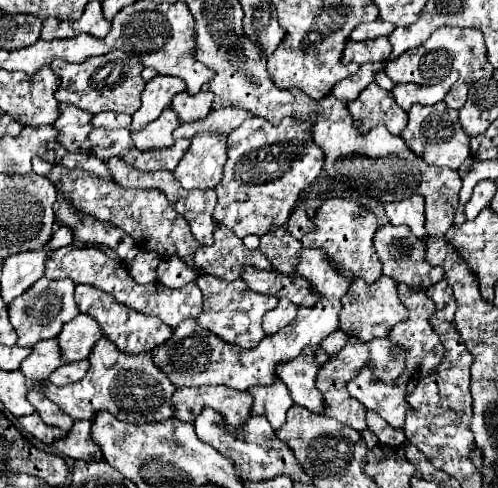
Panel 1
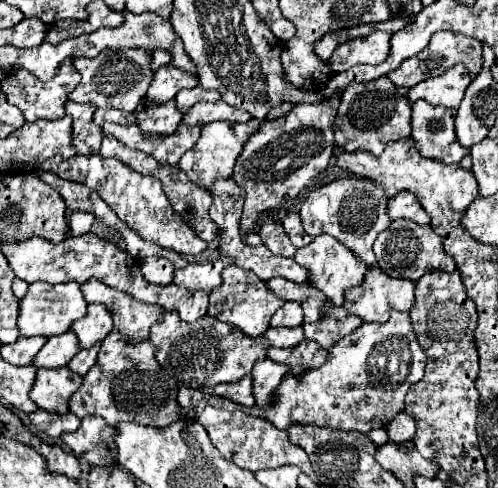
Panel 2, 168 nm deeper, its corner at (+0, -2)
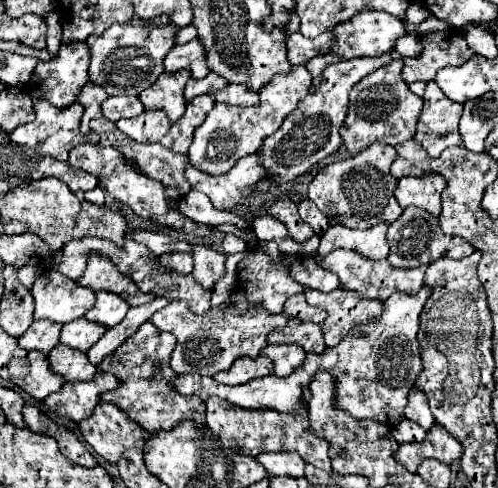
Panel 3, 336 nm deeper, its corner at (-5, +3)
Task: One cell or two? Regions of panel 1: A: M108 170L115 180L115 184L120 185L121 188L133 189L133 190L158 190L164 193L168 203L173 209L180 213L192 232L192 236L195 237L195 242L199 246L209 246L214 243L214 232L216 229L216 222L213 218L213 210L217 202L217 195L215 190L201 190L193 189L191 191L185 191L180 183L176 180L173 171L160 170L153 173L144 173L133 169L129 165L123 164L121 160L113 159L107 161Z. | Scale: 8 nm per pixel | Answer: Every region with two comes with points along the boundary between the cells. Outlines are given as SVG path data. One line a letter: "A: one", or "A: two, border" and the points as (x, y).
A: one

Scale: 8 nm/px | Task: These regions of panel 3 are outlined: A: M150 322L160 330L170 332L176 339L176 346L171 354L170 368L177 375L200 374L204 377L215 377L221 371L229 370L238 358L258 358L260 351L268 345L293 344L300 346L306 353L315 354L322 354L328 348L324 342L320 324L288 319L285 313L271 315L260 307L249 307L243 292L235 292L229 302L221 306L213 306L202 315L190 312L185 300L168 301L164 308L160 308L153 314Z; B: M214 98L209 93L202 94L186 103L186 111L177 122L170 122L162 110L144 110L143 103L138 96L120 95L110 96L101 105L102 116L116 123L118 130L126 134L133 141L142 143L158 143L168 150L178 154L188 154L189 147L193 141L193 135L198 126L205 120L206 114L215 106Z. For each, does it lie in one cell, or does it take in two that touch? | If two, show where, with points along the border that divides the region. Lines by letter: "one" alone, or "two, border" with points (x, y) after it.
A: two, border (288, 319), (282, 329), (273, 329), (268, 334), (266, 338), (268, 344)
B: two, border (144, 111), (132, 117), (122, 117), (115, 122)

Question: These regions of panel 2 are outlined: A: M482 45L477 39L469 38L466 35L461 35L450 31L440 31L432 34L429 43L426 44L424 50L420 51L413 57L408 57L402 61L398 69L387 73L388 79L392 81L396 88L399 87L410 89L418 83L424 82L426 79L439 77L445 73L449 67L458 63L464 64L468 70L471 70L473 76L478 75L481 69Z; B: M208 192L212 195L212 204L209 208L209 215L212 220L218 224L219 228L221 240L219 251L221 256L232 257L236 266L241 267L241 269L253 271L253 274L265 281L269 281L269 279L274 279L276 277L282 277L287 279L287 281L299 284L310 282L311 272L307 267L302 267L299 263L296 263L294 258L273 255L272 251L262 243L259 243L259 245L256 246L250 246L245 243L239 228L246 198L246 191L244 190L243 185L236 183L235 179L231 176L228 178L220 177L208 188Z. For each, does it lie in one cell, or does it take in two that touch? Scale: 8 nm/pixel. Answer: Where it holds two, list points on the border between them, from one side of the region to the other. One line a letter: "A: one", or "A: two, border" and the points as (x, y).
A: one
B: one

